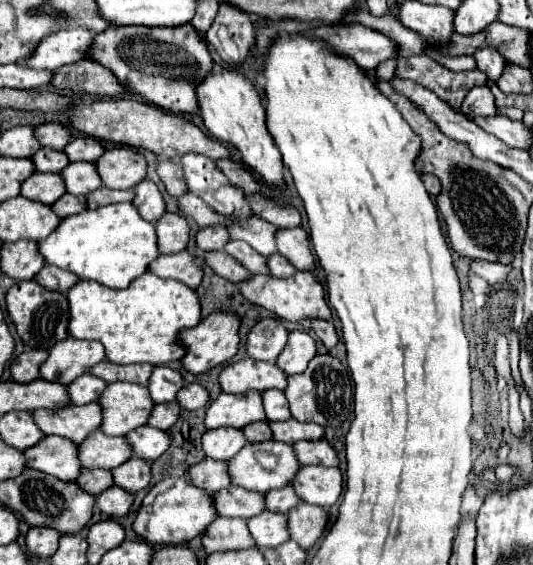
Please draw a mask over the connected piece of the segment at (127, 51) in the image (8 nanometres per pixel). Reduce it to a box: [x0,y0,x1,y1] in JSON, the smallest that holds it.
[89,23,215,115]

